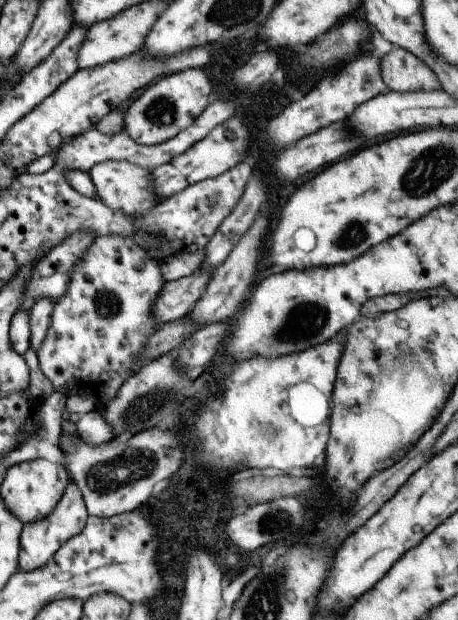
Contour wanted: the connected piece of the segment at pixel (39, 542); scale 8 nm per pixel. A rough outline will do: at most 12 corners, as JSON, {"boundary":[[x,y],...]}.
{"boundary":[[71,480],[51,513],[22,525],[18,567],[43,567],[84,527]]}

